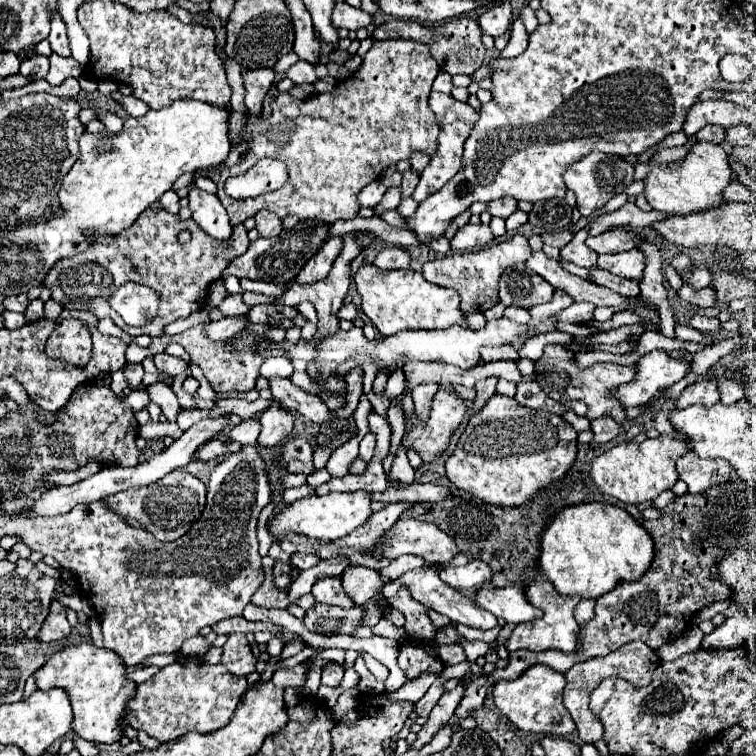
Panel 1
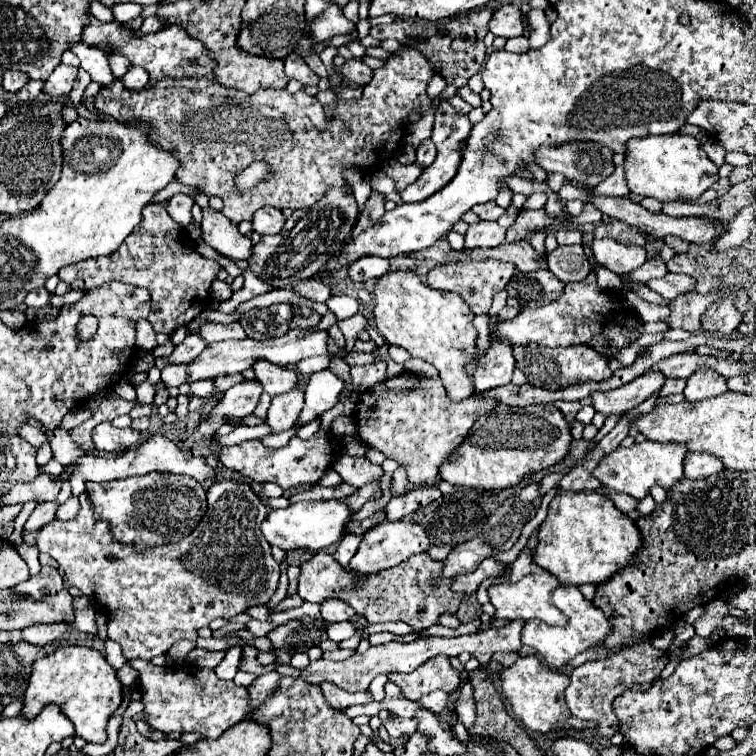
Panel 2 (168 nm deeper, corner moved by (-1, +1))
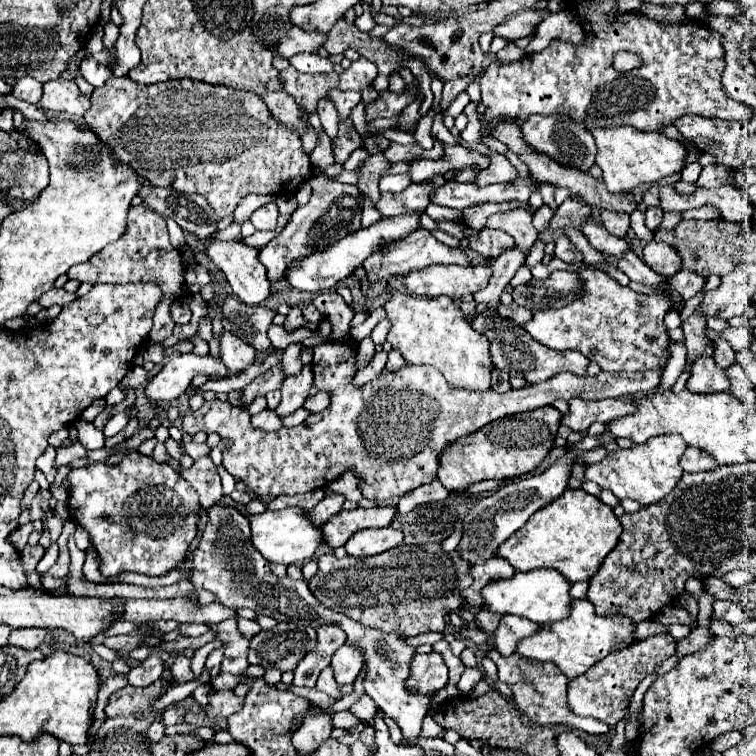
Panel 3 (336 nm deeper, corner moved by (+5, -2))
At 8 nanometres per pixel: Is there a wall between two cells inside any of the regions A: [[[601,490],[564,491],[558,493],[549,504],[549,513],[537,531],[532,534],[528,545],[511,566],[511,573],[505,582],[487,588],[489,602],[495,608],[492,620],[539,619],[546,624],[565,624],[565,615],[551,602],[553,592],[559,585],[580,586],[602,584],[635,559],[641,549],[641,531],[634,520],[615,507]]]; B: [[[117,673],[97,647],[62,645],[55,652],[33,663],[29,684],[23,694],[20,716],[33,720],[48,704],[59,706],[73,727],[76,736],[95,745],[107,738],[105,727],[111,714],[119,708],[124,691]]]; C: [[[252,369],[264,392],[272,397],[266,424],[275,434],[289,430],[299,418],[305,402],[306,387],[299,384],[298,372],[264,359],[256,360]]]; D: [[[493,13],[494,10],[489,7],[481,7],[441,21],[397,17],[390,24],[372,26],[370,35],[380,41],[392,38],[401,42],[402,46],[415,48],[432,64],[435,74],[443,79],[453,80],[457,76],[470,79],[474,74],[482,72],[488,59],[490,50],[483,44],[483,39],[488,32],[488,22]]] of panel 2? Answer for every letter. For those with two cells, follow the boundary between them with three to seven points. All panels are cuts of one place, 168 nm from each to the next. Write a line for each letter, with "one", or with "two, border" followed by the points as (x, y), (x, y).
A: two, border (537, 530), (536, 543), (531, 549), (532, 559), (547, 570), (560, 584)
B: one
C: two, border (299, 384), (285, 391), (272, 397)
D: one

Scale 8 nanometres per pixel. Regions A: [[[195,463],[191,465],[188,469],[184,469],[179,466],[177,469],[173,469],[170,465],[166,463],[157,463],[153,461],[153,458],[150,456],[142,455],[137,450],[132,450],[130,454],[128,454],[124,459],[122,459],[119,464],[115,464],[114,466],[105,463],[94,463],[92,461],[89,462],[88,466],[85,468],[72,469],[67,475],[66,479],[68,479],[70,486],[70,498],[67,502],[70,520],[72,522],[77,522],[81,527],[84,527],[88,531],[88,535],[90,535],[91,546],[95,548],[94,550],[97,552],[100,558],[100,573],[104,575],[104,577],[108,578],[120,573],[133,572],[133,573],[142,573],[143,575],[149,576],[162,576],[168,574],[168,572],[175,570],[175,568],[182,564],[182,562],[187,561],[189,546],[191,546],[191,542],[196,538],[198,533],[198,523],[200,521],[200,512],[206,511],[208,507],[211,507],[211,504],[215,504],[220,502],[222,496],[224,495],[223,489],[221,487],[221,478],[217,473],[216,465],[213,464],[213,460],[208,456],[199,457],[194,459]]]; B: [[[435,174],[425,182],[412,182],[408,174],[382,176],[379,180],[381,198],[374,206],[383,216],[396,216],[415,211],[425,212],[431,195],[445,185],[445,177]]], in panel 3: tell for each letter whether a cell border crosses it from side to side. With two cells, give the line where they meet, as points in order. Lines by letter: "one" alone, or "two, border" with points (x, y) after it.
A: two, border (177, 469), (177, 473), (197, 495), (202, 510)
B: two, border (411, 183), (398, 192), (387, 191), (382, 193)

